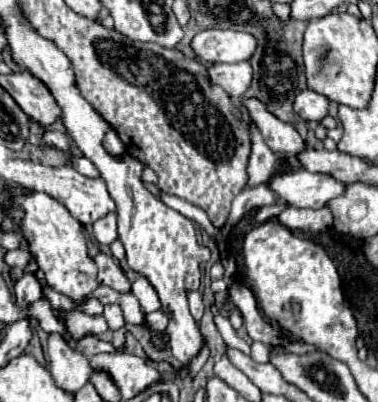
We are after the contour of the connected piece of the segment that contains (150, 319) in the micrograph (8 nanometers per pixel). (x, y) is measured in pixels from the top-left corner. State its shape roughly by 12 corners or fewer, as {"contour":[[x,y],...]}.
{"contour":[[161,310],[145,316],[145,326],[165,330],[167,318]]}

